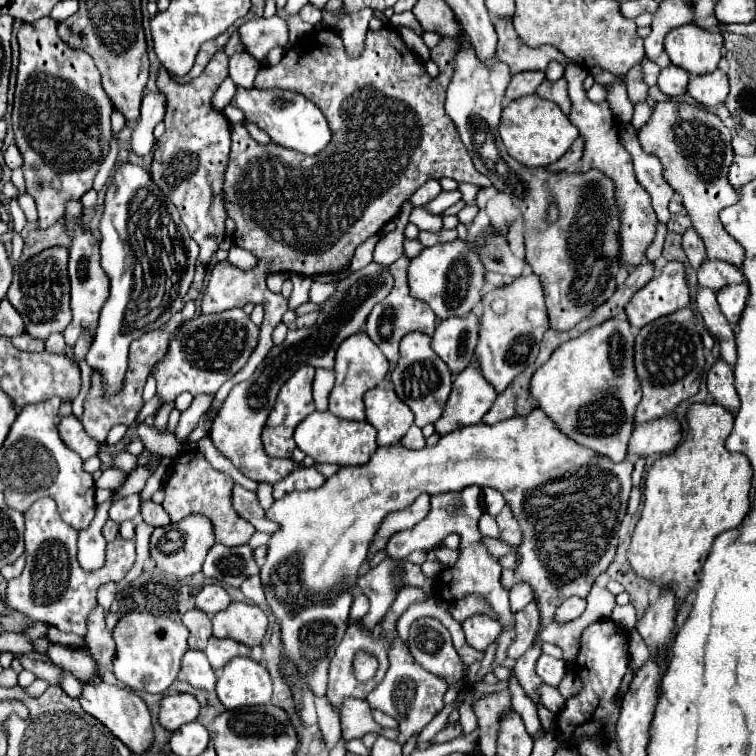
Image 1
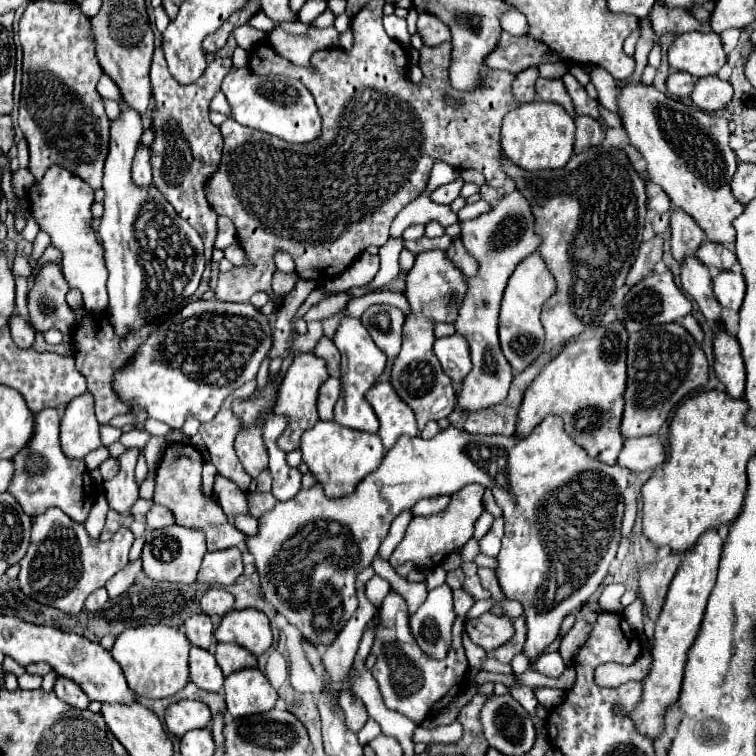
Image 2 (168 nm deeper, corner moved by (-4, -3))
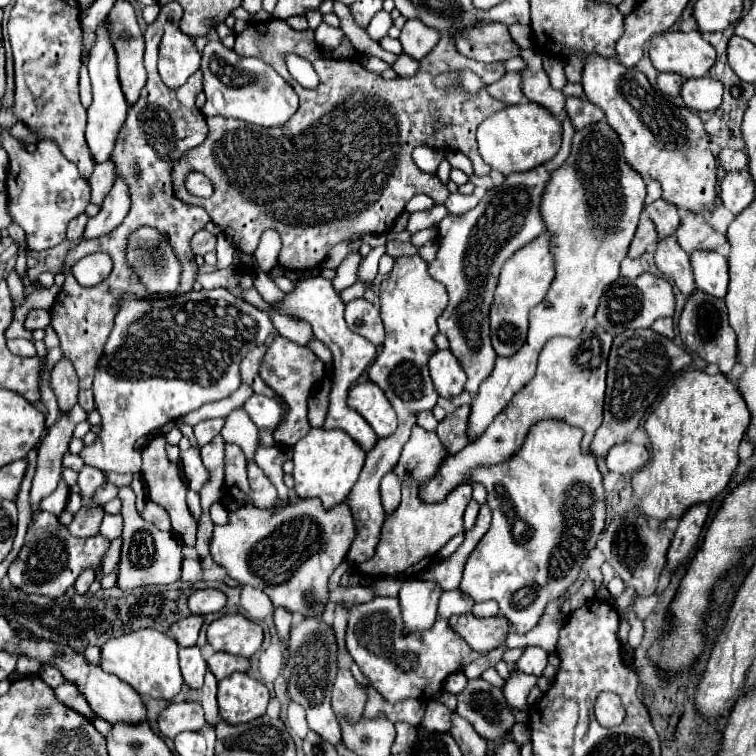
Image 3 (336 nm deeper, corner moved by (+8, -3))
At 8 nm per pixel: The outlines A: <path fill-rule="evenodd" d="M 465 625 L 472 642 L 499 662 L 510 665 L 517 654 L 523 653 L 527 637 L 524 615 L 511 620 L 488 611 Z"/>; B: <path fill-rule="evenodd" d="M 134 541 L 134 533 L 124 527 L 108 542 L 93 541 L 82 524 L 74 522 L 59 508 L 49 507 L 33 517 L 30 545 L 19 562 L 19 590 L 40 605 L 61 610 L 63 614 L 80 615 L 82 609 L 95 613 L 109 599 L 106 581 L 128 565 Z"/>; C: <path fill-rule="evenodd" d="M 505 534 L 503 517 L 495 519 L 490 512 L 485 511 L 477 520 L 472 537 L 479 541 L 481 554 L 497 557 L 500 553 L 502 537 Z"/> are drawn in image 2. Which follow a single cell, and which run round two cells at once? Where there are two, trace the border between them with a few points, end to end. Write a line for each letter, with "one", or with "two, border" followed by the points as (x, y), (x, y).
A: two, border (512, 620), (514, 633), (491, 653)
B: two, border (104, 587), (99, 587), (86, 599), (84, 602), (85, 608)
C: two, border (494, 518), (491, 527), (478, 540)

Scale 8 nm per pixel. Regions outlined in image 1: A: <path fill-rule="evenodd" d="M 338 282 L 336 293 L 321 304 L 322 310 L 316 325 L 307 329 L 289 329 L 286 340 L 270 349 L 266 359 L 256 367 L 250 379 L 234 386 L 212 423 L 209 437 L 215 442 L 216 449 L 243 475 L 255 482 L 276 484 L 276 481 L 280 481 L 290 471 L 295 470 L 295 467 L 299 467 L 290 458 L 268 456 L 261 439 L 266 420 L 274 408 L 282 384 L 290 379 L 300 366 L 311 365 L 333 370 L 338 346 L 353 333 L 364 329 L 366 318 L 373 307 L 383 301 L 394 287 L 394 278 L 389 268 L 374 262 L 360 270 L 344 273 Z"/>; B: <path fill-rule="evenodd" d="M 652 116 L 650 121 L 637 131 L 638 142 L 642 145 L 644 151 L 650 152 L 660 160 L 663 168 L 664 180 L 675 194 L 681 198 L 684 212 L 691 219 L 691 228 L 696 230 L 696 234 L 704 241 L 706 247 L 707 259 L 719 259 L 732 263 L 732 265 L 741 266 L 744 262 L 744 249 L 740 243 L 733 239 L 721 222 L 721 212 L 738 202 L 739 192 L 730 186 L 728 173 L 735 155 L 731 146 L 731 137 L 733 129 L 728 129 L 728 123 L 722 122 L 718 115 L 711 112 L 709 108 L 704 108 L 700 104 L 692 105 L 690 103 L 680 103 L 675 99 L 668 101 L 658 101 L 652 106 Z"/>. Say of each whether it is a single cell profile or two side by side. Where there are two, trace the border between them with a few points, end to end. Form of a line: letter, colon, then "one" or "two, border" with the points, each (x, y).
A: one
B: one

